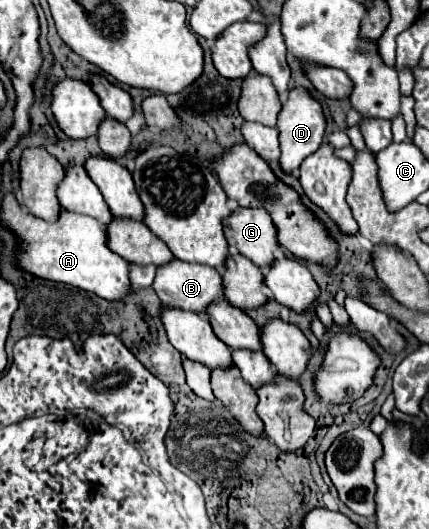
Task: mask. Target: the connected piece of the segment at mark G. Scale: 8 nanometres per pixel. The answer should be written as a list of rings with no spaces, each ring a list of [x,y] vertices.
[[[240,207],[224,219],[224,235],[230,247],[248,257],[260,269],[268,269],[280,249],[276,227],[270,215],[262,209]]]

